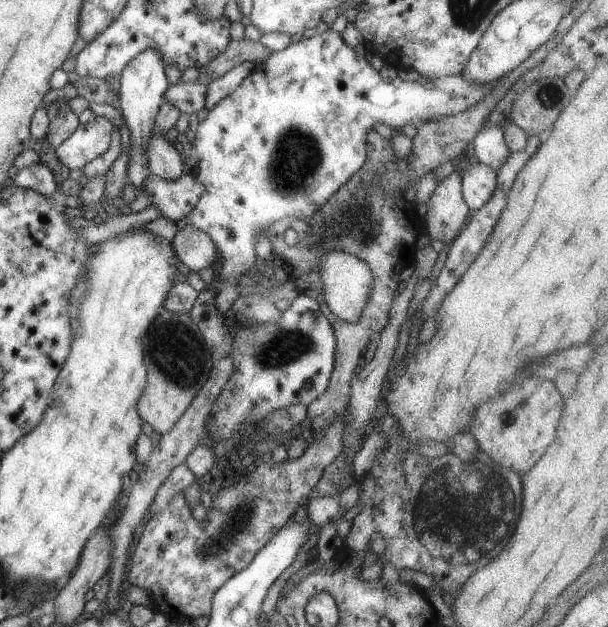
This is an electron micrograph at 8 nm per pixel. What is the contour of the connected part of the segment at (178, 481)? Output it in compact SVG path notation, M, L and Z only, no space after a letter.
M184 462L179 463L169 473L169 477L158 486L152 498L151 504L147 507L150 515L157 514L169 502L169 499L174 497L178 492L194 482L194 474L190 472Z

